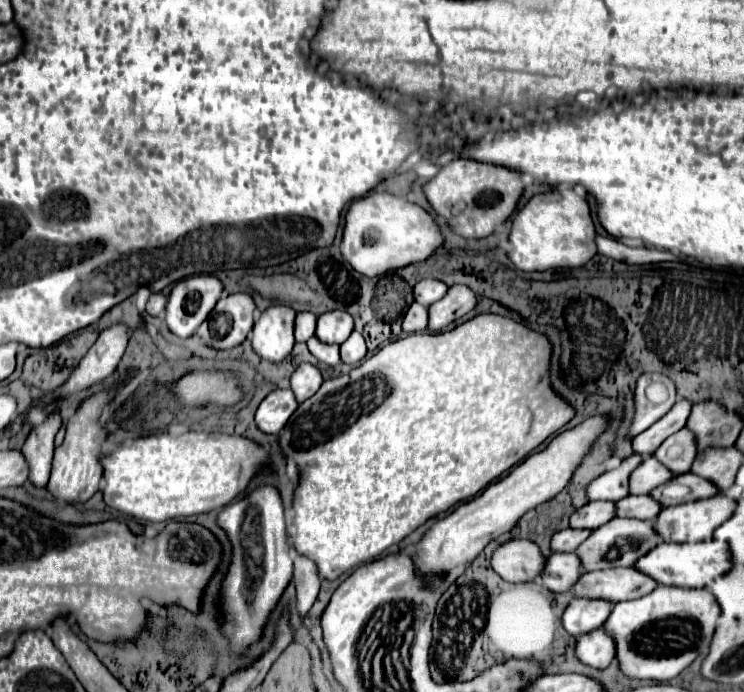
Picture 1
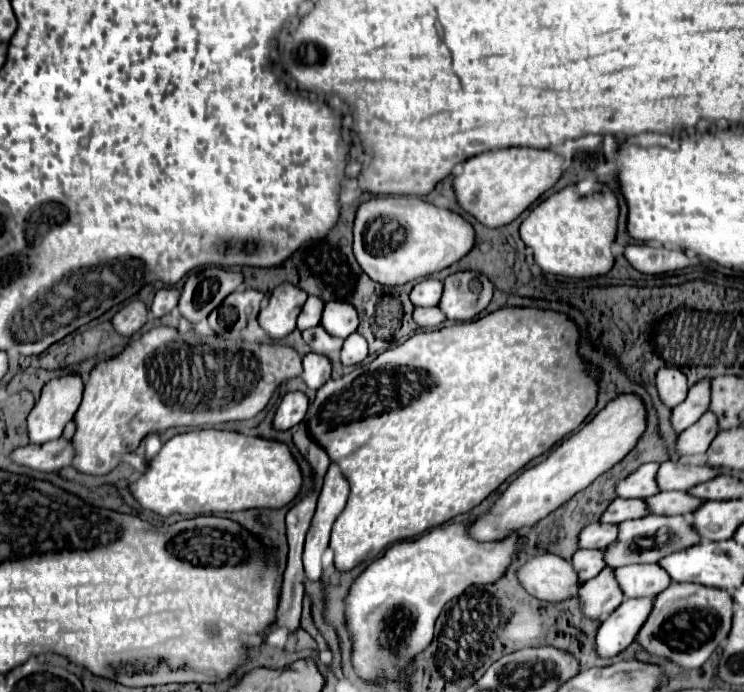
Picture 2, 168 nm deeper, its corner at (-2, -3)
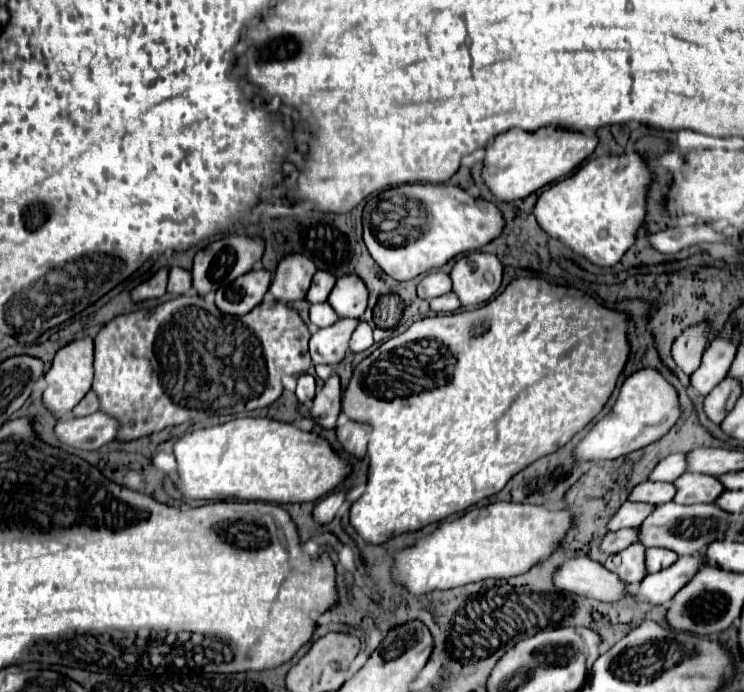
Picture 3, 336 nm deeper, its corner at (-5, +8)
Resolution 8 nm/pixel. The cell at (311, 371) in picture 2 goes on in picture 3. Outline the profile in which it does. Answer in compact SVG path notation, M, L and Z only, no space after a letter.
M339 319L335 325L319 329L309 341L313 365L337 365L345 357L347 341L357 323L357 319Z

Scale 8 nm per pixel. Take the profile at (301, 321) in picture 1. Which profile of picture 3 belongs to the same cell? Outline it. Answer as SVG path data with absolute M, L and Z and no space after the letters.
M317 271L305 299L307 299L311 305L313 305L313 303L323 303L323 301L327 301L333 285L335 285L335 277L333 277L331 273L327 273L327 271Z

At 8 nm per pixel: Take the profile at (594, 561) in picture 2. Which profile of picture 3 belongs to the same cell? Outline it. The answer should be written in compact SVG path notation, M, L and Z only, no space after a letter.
M621 529L621 531L615 531L615 533L607 533L601 541L601 553L605 557L619 553L635 541L637 541L637 529Z

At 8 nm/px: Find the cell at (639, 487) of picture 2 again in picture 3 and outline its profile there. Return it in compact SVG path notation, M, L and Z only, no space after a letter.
M675 453L669 455L665 459L659 461L659 465L653 469L653 473L649 475L651 481L675 481L679 475L685 473L685 455L683 453Z

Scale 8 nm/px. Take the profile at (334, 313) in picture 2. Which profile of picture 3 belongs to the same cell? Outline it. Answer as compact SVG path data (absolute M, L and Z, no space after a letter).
M355 275L341 277L337 279L327 303L339 317L361 317L367 307L367 287Z

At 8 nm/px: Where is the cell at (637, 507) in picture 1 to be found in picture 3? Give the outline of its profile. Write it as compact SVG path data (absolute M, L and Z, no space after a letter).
M683 473L673 485L677 489L673 501L681 505L713 503L723 493L723 485L715 477L701 473Z

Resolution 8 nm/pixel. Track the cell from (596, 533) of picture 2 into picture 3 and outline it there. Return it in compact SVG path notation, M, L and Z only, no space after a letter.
M625 501L617 513L609 519L609 531L619 531L625 527L639 527L641 521L653 511L653 505L647 503L629 503Z

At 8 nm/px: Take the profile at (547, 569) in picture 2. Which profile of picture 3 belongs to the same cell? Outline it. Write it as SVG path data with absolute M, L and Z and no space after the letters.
M589 557L565 559L553 573L553 585L561 591L609 603L629 595L625 583L617 575Z

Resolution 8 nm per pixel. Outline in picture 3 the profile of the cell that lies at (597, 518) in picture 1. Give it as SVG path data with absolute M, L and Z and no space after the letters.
M645 481L645 483L639 483L639 485L629 493L627 501L661 505L661 503L671 501L673 495L675 495L673 483L653 483L653 481Z

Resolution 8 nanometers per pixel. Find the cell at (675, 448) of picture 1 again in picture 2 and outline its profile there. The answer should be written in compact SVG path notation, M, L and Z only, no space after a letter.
M708 410L696 424L692 424L680 434L676 450L680 452L680 456L704 454L716 434L718 434L718 418L714 412Z

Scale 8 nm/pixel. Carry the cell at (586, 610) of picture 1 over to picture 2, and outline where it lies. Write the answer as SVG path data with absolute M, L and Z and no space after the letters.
M608 566L596 578L582 584L578 596L582 600L582 612L596 620L608 618L624 600L624 594L614 576L614 568Z

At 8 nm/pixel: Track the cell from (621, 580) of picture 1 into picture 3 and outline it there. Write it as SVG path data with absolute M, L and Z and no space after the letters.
M651 547L645 551L645 569L647 569L647 573L657 573L657 571L671 567L677 559L679 559L679 555L669 549Z

